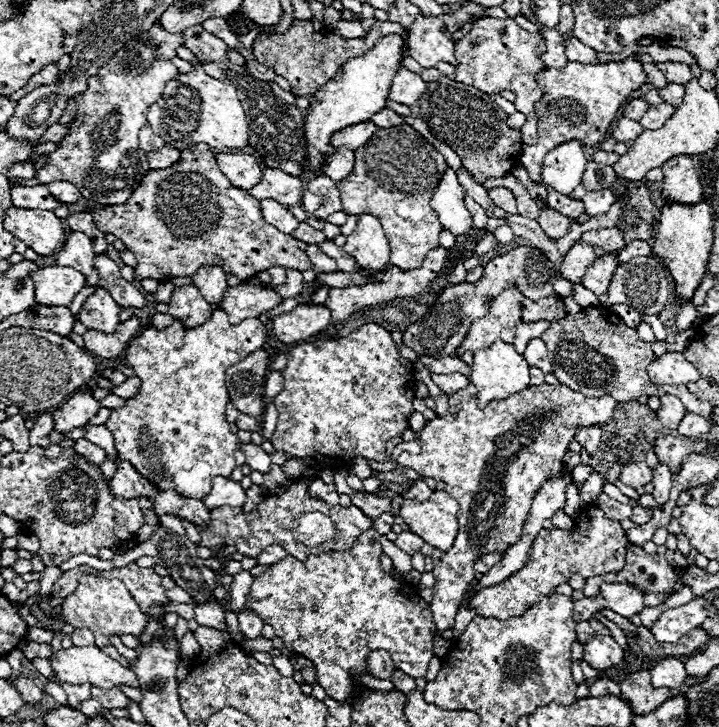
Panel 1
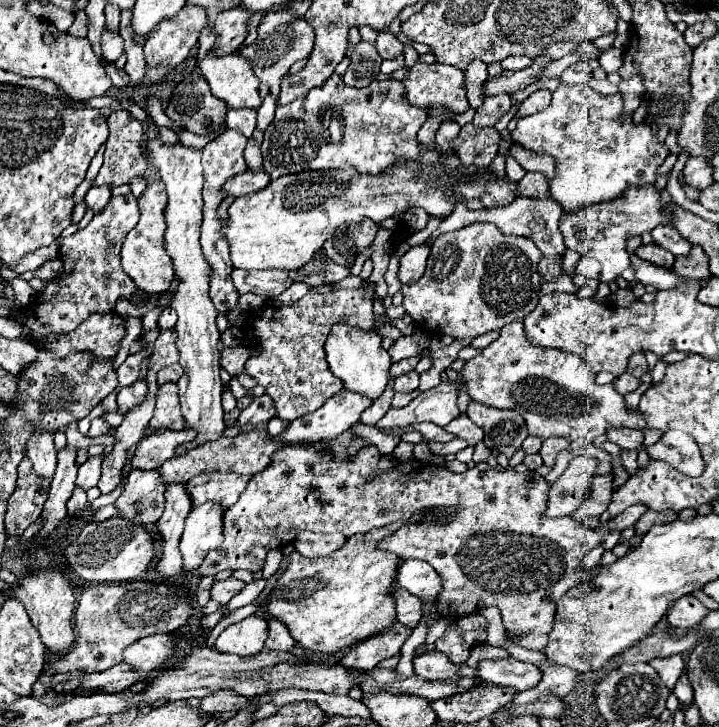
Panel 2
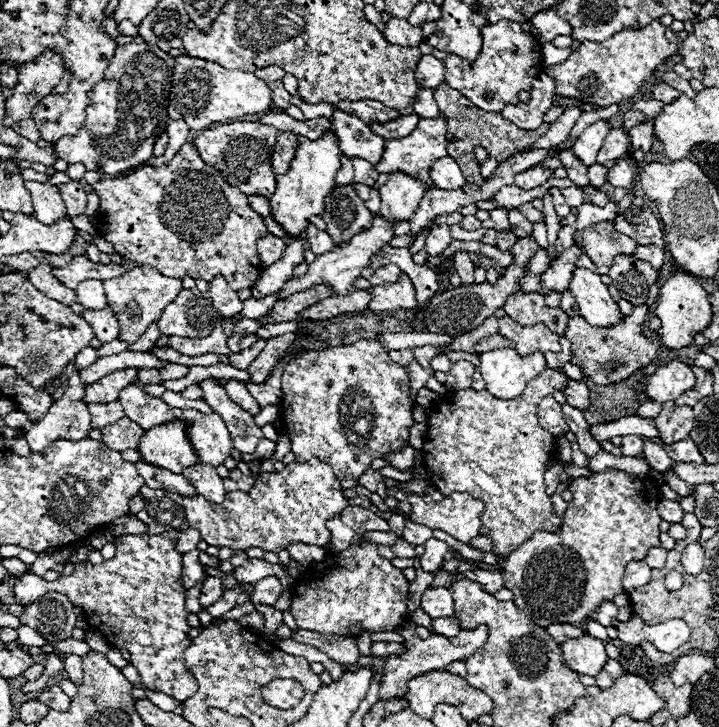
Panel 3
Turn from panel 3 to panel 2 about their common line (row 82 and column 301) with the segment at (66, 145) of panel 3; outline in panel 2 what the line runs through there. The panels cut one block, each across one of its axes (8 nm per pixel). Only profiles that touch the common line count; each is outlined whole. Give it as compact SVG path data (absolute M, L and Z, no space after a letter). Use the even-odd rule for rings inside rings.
M334 74L322 86L312 88L304 98L298 98L286 106L276 106L276 116L266 128L262 140L264 170L272 174L272 180L284 174L298 174L302 170L340 168L342 164L354 166L360 174L380 174L398 158L410 156L413 160L421 160L417 133L426 118L426 110L416 108L406 100L404 84L398 80L372 80L366 88L348 88L342 82L342 76Z

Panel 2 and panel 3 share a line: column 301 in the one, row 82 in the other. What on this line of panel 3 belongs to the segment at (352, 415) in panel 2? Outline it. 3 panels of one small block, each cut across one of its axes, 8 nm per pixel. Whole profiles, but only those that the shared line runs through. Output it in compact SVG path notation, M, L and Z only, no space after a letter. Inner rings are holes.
M432 54L422 56L416 66L416 82L420 88L436 88L444 82L444 60L434 58Z

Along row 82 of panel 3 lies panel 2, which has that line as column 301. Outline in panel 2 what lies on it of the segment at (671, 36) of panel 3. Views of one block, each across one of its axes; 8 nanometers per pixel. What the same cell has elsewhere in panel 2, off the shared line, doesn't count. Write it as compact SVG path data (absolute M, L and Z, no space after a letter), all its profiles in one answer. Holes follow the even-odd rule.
M400 520L364 536L356 534L326 558L312 560L292 552L288 568L278 576L276 586L270 592L270 602L264 612L266 618L274 616L286 622L296 642L306 650L324 654L340 652L390 628L396 622L396 572L404 560L398 554L380 550L378 542L400 530L404 524L406 522Z

